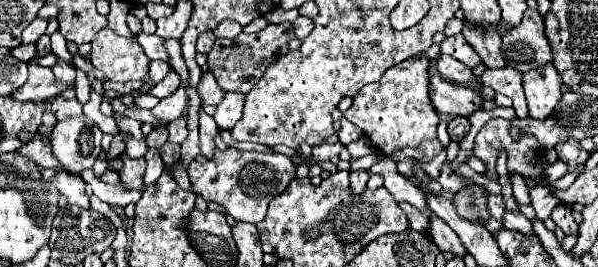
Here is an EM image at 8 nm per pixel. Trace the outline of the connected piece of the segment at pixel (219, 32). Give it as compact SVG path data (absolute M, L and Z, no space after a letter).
M223 21L213 33L217 35L217 37L235 37L237 33L241 33L243 31L243 27L237 23L237 21Z

